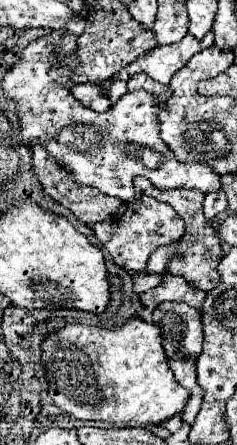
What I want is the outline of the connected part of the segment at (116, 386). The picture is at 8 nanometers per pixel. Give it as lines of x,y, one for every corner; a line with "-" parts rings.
132,318
122,328
110,330
66,324
62,330
48,334
42,344
38,334
30,334
28,342
28,358
34,362
40,356
46,368
50,398
78,420
162,424
184,410
188,402
190,392
174,380
156,324
140,318

